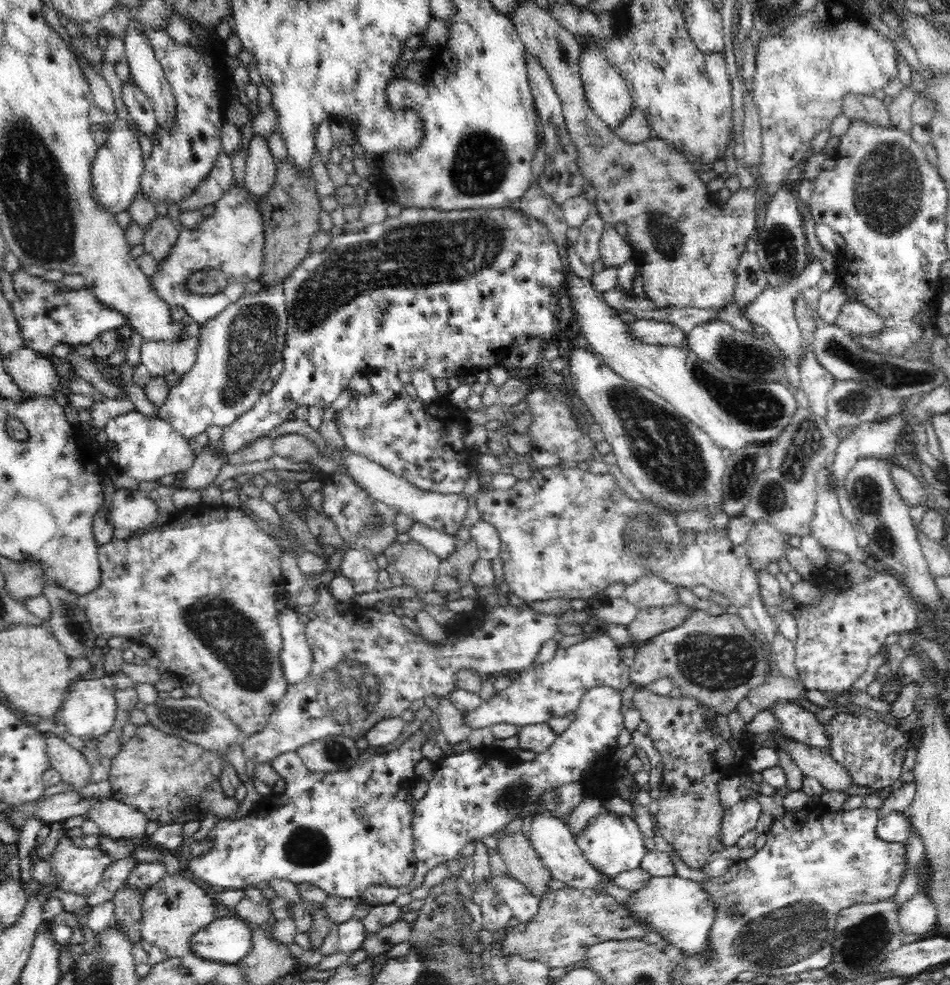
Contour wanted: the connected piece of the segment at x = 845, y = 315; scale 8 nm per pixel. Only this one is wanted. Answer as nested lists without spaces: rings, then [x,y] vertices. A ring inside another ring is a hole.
[[[845,303],[840,308],[835,324],[847,333],[876,338],[886,327],[879,314],[862,303]]]

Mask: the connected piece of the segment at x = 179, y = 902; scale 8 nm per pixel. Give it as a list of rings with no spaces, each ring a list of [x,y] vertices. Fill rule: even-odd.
[[[185,871],[168,875],[143,892],[141,904],[142,941],[157,947],[167,958],[184,957],[189,954],[192,935],[206,928],[216,919],[216,906],[206,886],[194,883]]]

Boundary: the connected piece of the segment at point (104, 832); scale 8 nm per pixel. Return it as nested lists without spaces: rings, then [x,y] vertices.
[[[112,797],[99,799],[86,814],[86,818],[98,825],[100,835],[114,840],[125,839],[139,843],[146,836],[146,816]]]

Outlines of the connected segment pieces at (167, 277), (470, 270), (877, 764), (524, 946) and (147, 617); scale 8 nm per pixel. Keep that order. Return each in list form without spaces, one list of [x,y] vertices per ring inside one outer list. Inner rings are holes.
[[[234,185],[228,189],[228,192],[214,204],[214,213],[201,222],[199,226],[188,229],[181,226],[179,228],[177,241],[170,249],[169,255],[165,261],[158,264],[156,271],[152,276],[151,284],[159,297],[170,306],[182,306],[186,314],[191,316],[191,320],[202,324],[208,324],[210,319],[214,319],[232,303],[238,302],[245,293],[244,288],[250,280],[258,280],[263,273],[264,266],[264,247],[265,247],[265,228],[262,215],[257,208],[256,201],[244,186]],[[204,269],[216,269],[222,271],[227,279],[227,285],[222,292],[213,295],[199,295],[187,287],[188,277],[196,271]]]
[[[408,208],[408,210],[402,209],[398,216],[386,217],[385,221],[369,224],[358,232],[343,232],[337,237],[333,236],[328,247],[322,252],[308,254],[298,268],[291,272],[290,278],[282,284],[289,316],[287,342],[282,358],[284,361],[283,372],[274,381],[272,390],[268,394],[263,394],[249,412],[223,428],[222,448],[225,448],[228,456],[230,456],[244,447],[251,446],[259,436],[267,435],[272,428],[276,428],[276,426],[280,426],[288,420],[288,416],[300,406],[318,407],[323,410],[330,408],[332,403],[349,386],[354,374],[358,372],[368,373],[371,370],[384,369],[396,374],[399,372],[412,374],[420,369],[420,371],[426,371],[432,379],[448,379],[452,376],[462,377],[472,369],[489,370],[492,366],[501,365],[519,336],[538,337],[550,343],[555,334],[555,329],[558,328],[556,315],[550,307],[550,302],[552,302],[554,292],[558,292],[563,286],[563,281],[562,260],[560,260],[558,246],[552,233],[542,221],[525,215],[519,208],[501,208],[500,210],[460,209],[459,211]]]
[[[837,713],[825,728],[827,747],[825,754],[845,768],[849,782],[873,789],[884,789],[892,785],[904,772],[902,767],[906,751],[909,749],[909,735],[897,726],[873,720],[860,713]]]
[[[564,887],[562,890],[550,891],[544,899],[539,900],[537,913],[532,920],[507,927],[501,944],[507,959],[520,957],[520,959],[532,960],[533,963],[542,963],[549,969],[564,968],[584,960],[587,952],[598,944],[608,940],[642,940],[646,932],[643,926],[637,926],[629,918],[627,910],[621,906],[621,903],[605,892]]]
[[[200,503],[200,504],[197,504],[197,505],[193,505],[193,506],[190,506],[190,507],[187,507],[187,508],[185,508],[185,509],[182,509],[182,510],[180,510],[180,511],[178,511],[178,514],[177,514],[177,515],[176,515],[176,516],[175,516],[175,517],[174,517],[174,518],[172,518],[172,519],[171,519],[171,520],[169,520],[169,521],[168,521],[168,522],[167,522],[167,523],[164,523],[164,524],[162,524],[162,525],[161,525],[161,526],[160,526],[160,525],[158,525],[158,524],[154,524],[154,526],[152,526],[152,527],[151,527],[151,528],[150,528],[150,530],[148,530],[148,531],[143,531],[143,532],[139,532],[139,533],[138,533],[138,534],[135,534],[135,533],[134,533],[134,535],[131,535],[131,537],[129,537],[129,538],[128,538],[128,539],[123,539],[123,540],[122,540],[122,539],[116,539],[116,538],[114,538],[114,539],[112,539],[112,540],[111,540],[111,541],[110,541],[110,542],[107,542],[107,543],[106,543],[106,544],[103,544],[103,545],[100,545],[100,544],[99,544],[99,545],[98,545],[98,546],[97,546],[97,549],[98,549],[98,554],[99,554],[99,559],[100,559],[100,568],[101,568],[101,582],[100,582],[100,584],[99,584],[99,585],[97,585],[97,587],[96,587],[96,590],[93,590],[93,591],[92,591],[92,592],[89,592],[89,593],[88,593],[88,594],[87,594],[87,595],[80,595],[80,596],[79,596],[79,598],[78,598],[78,604],[79,604],[79,606],[80,606],[80,607],[81,607],[81,608],[82,608],[82,609],[83,609],[83,613],[84,613],[84,614],[85,614],[85,617],[86,617],[86,622],[88,622],[88,624],[89,624],[89,626],[90,626],[90,627],[92,627],[92,631],[94,631],[94,634],[96,634],[96,636],[97,636],[97,637],[100,637],[100,638],[105,638],[105,639],[106,639],[106,640],[107,640],[107,641],[108,641],[108,639],[109,639],[109,638],[112,638],[112,636],[124,636],[124,640],[128,640],[128,644],[141,644],[141,645],[147,645],[147,647],[148,647],[148,648],[151,648],[151,649],[152,649],[152,656],[156,656],[156,664],[160,664],[160,665],[159,665],[159,668],[160,668],[160,670],[161,670],[161,671],[162,671],[162,672],[168,672],[168,676],[176,676],[176,680],[181,680],[181,681],[183,681],[183,680],[184,680],[184,684],[196,684],[196,696],[199,696],[199,697],[200,697],[200,698],[201,698],[201,699],[204,699],[204,700],[205,700],[205,702],[206,702],[206,703],[208,703],[208,704],[209,704],[209,706],[212,706],[212,707],[216,707],[216,710],[218,710],[218,711],[220,711],[220,712],[221,712],[221,714],[224,714],[224,715],[225,715],[225,716],[227,716],[227,718],[228,718],[228,720],[229,720],[229,722],[232,722],[232,724],[233,724],[233,726],[236,726],[236,728],[237,728],[237,732],[239,732],[239,734],[240,734],[240,736],[241,736],[241,740],[246,740],[246,739],[248,739],[248,738],[250,738],[250,737],[251,737],[251,736],[252,736],[252,735],[255,735],[255,734],[256,734],[256,733],[257,733],[257,732],[260,732],[260,731],[261,731],[261,730],[262,730],[262,729],[263,729],[263,728],[264,728],[264,727],[265,727],[265,726],[266,726],[266,725],[267,725],[267,722],[268,722],[268,719],[270,719],[270,718],[271,718],[271,714],[272,714],[272,711],[274,711],[274,710],[275,710],[275,706],[276,706],[276,705],[277,705],[277,704],[278,704],[278,703],[279,703],[279,702],[280,702],[280,701],[281,701],[281,700],[282,700],[282,698],[283,698],[283,696],[284,696],[284,695],[285,695],[285,692],[286,692],[286,691],[287,691],[287,688],[288,688],[288,687],[289,687],[289,686],[290,686],[290,685],[289,685],[289,684],[288,684],[288,683],[287,683],[287,680],[286,680],[286,679],[285,679],[285,678],[284,678],[284,673],[283,673],[283,667],[282,667],[282,664],[281,664],[281,658],[280,658],[280,655],[279,655],[279,654],[280,654],[280,651],[282,651],[282,650],[283,650],[283,640],[282,640],[282,637],[281,637],[281,627],[280,627],[280,626],[279,626],[279,621],[280,621],[280,615],[279,615],[279,612],[278,612],[278,611],[277,611],[277,610],[276,610],[276,608],[275,608],[275,604],[274,604],[274,602],[276,602],[276,597],[277,597],[277,594],[278,594],[278,593],[280,593],[280,592],[281,592],[281,591],[282,591],[282,590],[283,590],[283,589],[284,589],[284,588],[285,588],[285,580],[284,580],[284,576],[283,576],[283,575],[282,575],[282,570],[281,570],[281,569],[280,569],[280,549],[279,549],[279,548],[278,548],[278,547],[277,547],[277,546],[276,546],[276,541],[275,541],[275,540],[272,540],[272,537],[271,537],[271,535],[269,535],[269,534],[267,534],[267,533],[266,533],[266,532],[265,532],[265,531],[264,531],[264,530],[262,530],[262,529],[260,529],[260,527],[258,527],[258,524],[257,524],[257,523],[256,523],[256,521],[254,521],[254,520],[252,520],[252,518],[250,518],[250,517],[248,517],[248,515],[246,515],[246,514],[244,514],[244,513],[243,513],[243,512],[242,512],[242,511],[240,511],[240,509],[230,509],[230,506],[226,506],[226,505],[222,505],[222,504],[221,504],[221,505],[217,505],[217,506],[213,506],[213,505],[212,505],[212,506],[206,506],[206,505],[205,505],[205,504],[204,504],[204,503]]]

